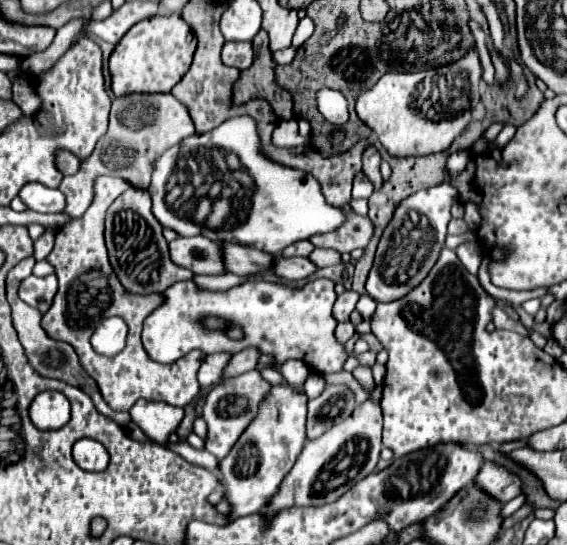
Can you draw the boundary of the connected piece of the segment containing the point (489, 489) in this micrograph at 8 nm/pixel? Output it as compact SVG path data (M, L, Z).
M485 462L479 470L475 482L493 498L501 502L509 502L511 498L521 494L521 480L517 480L517 474L507 470L503 464L497 462Z

